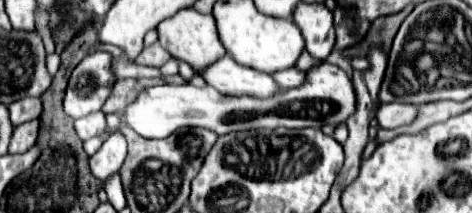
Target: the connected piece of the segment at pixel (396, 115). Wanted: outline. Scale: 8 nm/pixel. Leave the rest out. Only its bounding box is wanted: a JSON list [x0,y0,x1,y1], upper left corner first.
[376,104,416,128]

